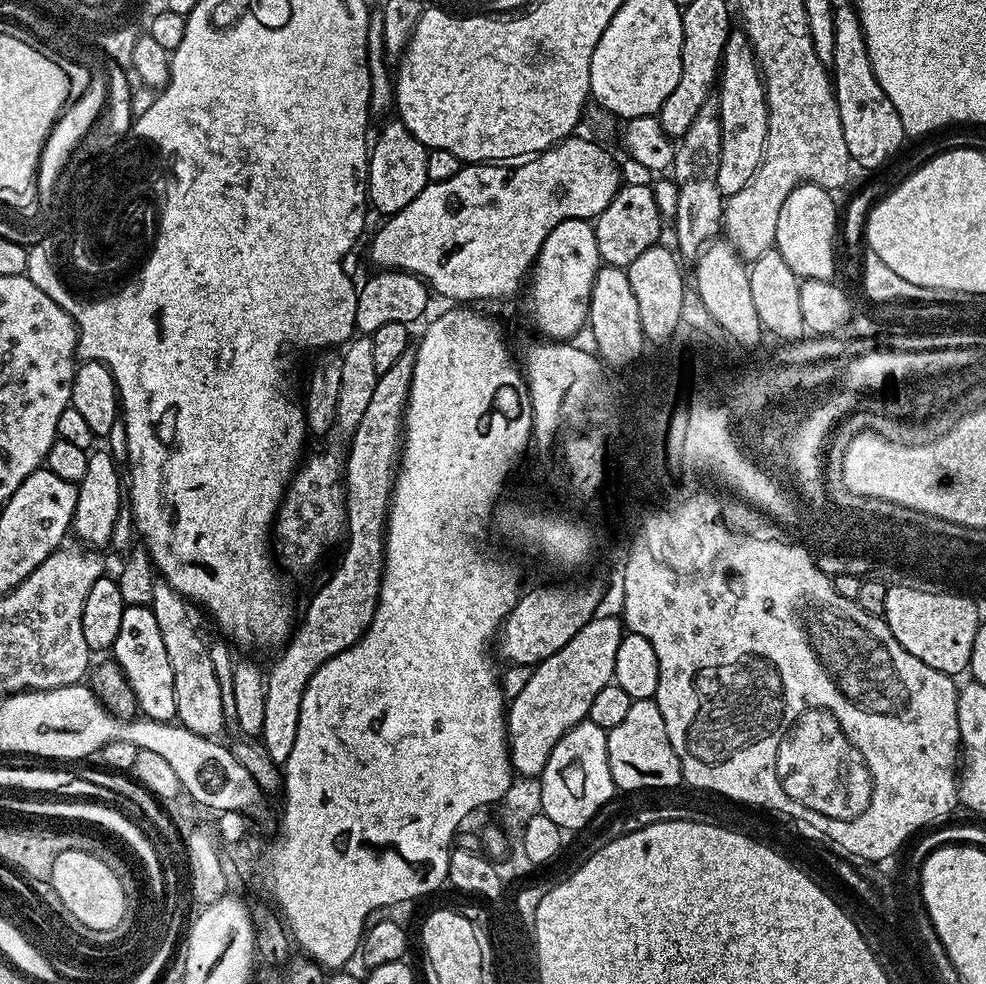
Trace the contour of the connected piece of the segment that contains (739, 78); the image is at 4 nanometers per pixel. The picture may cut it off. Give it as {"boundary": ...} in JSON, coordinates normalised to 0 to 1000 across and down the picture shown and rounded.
{"boundary":[[[744,30],[738,36],[738,42],[734,48],[734,60],[730,63],[728,105],[732,132],[732,157],[728,165],[728,193],[741,197],[753,193],[753,189],[757,189],[761,181],[765,181],[773,165],[779,127],[775,78],[771,76],[771,67],[767,64],[763,44],[754,30]]]}

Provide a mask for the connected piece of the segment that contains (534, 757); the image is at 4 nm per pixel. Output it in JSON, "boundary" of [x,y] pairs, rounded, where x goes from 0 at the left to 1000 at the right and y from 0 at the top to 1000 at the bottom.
{"boundary":[[[613,625],[601,626],[566,665],[558,665],[558,669],[543,676],[538,693],[533,693],[525,709],[514,716],[515,769],[519,771],[519,783],[524,790],[547,790],[554,770],[558,770],[558,762],[562,762],[570,746],[596,731],[598,713],[602,713],[611,697],[622,694],[623,672],[635,639],[628,625]]]}

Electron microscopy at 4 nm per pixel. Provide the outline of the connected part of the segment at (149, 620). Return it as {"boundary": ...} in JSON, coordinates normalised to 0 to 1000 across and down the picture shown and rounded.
{"boundary":[[[131,613],[124,624],[120,648],[116,648],[112,667],[135,699],[141,723],[151,732],[174,734],[180,731],[176,707],[176,684],[172,679],[167,653],[153,617]]]}

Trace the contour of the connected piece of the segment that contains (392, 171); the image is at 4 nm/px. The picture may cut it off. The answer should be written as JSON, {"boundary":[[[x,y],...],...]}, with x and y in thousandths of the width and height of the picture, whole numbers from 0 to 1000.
{"boundary":[[[398,120],[398,123],[386,132],[380,135],[375,146],[373,157],[373,205],[378,212],[386,215],[386,221],[392,222],[416,209],[424,197],[436,186],[432,177],[432,161],[435,151],[430,149],[405,120]]]}

